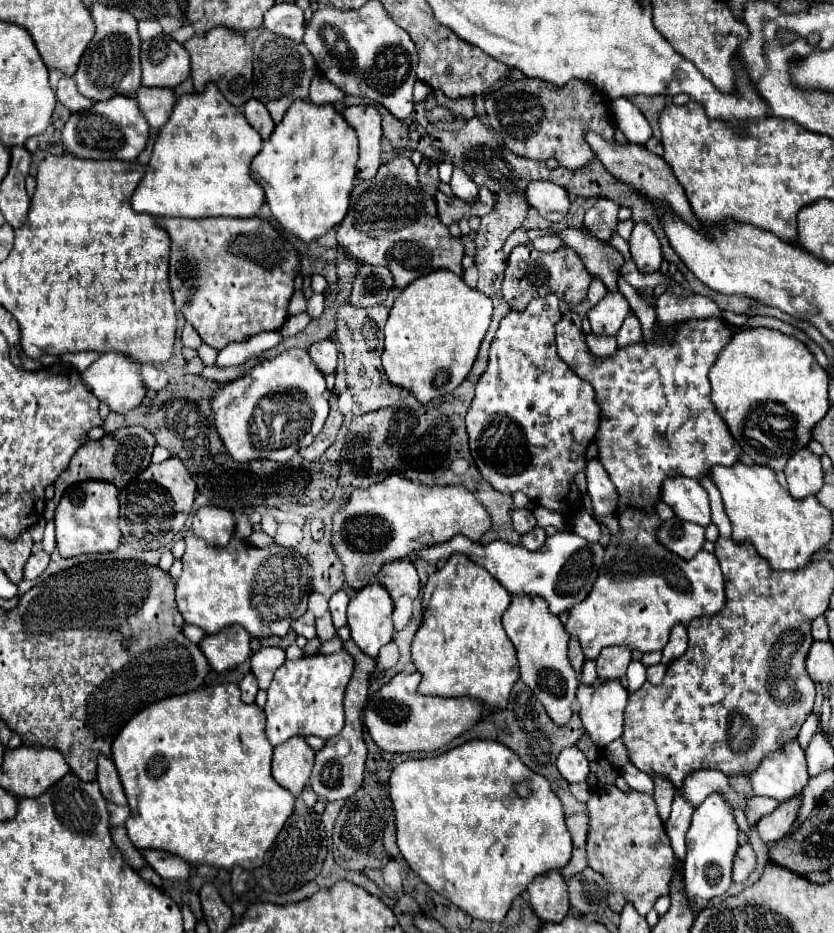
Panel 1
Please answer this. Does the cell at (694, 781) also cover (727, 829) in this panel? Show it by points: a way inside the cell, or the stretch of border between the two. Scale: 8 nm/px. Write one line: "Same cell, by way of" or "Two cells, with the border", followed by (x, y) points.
Two cells, with the border (695, 809), (698, 808), (698, 806), (700, 806), (700, 804), (708, 796), (710, 796), (710, 794), (720, 794)

